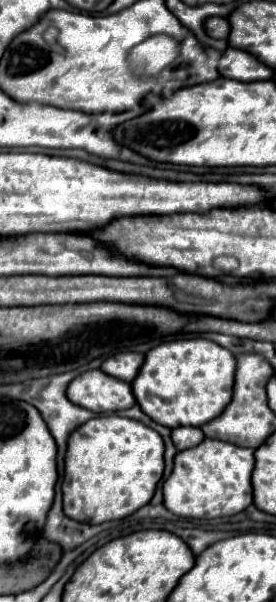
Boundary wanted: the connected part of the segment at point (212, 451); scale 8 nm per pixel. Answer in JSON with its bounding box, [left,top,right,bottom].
[164,439,254,519]

